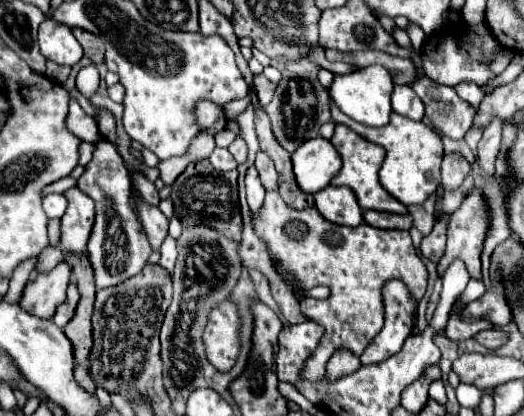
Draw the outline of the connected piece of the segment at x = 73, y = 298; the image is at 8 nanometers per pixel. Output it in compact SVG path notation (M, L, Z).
M72 281L70 287L68 287L68 297L66 297L66 301L56 309L56 315L54 315L54 319L52 319L60 329L74 317L76 303L78 303L78 289L76 289L76 283Z

